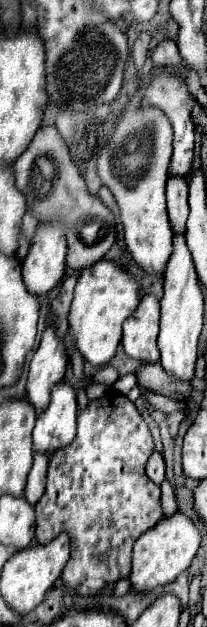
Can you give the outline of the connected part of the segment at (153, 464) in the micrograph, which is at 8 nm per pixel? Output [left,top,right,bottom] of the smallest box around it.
[146,450,166,484]

